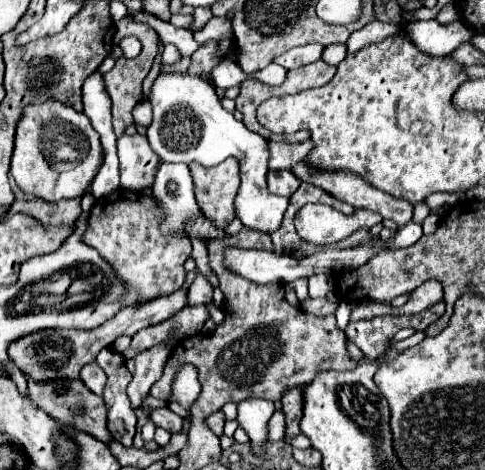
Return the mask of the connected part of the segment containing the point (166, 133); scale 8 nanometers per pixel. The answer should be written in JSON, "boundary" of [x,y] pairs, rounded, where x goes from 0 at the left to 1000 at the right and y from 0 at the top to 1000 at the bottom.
{"boundary":[[[342,155],[326,160],[313,181],[313,262],[305,270],[305,300],[326,334],[342,347],[416,347],[437,351],[462,343],[470,334],[491,338],[495,347],[495,402],[482,423],[487,462],[503,474],[503,483],[536,491],[536,496],[565,496],[581,479],[586,449],[596,436],[596,421],[561,415],[548,398],[548,368],[553,368],[553,300],[507,274],[503,262],[487,257],[478,240],[470,240],[433,177],[396,160],[371,155]]]}

